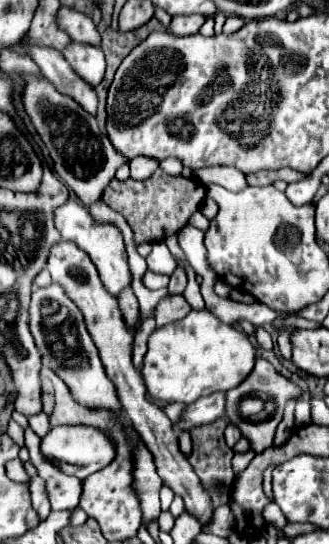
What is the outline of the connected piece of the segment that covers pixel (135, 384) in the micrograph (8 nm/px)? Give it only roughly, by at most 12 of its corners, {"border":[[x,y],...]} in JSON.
{"border":[[89,255],[47,269],[81,309],[107,377],[159,477],[205,527],[215,511],[167,415],[145,397],[133,333]]}

